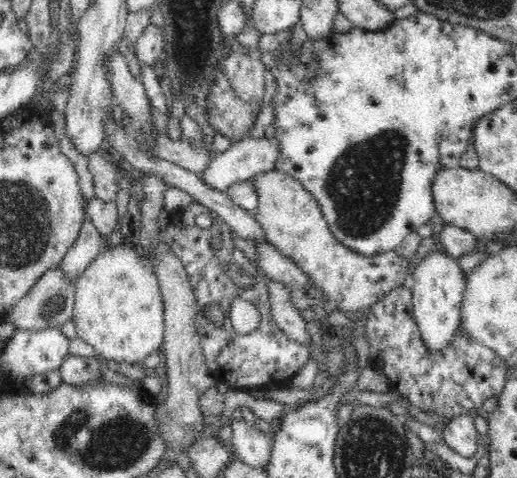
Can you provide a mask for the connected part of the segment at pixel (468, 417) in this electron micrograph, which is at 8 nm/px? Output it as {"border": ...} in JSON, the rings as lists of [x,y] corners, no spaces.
{"border":[[[473,413],[452,417],[450,422],[439,429],[442,441],[463,457],[473,457],[477,451],[477,429],[473,424]]]}

